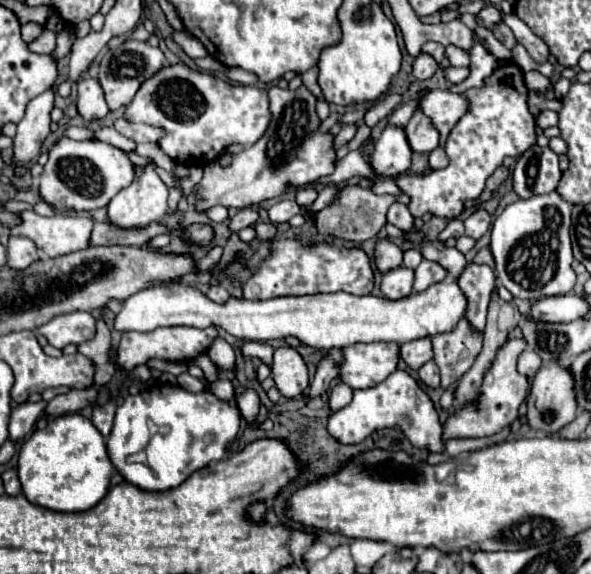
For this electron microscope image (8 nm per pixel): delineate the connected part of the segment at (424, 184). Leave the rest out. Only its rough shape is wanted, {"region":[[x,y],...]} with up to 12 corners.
{"region":[[514,64],[468,90],[450,164],[400,175],[412,216],[456,218],[506,156],[536,144]]}

